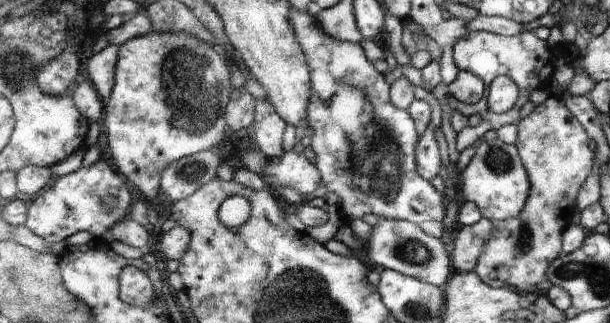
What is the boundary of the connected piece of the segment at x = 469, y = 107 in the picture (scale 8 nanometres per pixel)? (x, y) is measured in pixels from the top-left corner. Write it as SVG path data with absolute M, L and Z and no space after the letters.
M470 31L465 37L458 38L452 47L452 53L459 70L468 70L476 77L479 77L487 87L487 91L496 77L507 75L516 82L519 96L516 103L508 111L500 115L493 115L492 111L490 111L487 104L487 91L483 98L473 104L467 104L452 98L452 95L446 95L450 109L458 110L466 117L480 115L481 119L490 123L494 130L506 124L517 124L522 119L519 116L520 108L528 100L532 91L545 88L552 79L555 60L552 58L551 48L552 46L548 46L547 41L541 40L534 32L503 36L492 32Z

